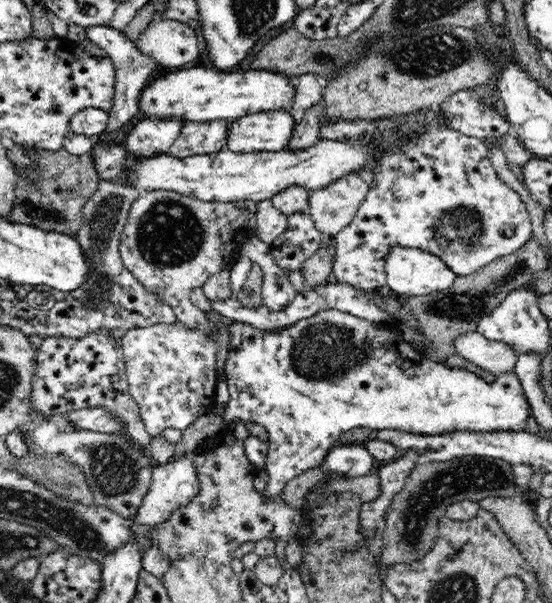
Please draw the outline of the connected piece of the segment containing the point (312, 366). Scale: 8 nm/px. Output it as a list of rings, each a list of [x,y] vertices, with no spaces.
[[[324,309],[317,314],[302,318],[283,330],[275,332],[266,332],[258,330],[251,324],[232,321],[228,324],[230,332],[233,334],[233,340],[229,342],[229,352],[224,364],[224,374],[231,398],[226,404],[226,410],[221,415],[229,424],[235,420],[251,421],[261,424],[267,429],[269,434],[268,453],[266,454],[263,468],[267,470],[267,484],[264,488],[265,495],[279,495],[285,488],[285,485],[292,479],[309,470],[321,466],[328,449],[334,446],[334,443],[342,439],[344,432],[353,430],[353,428],[365,427],[376,431],[385,429],[404,430],[406,433],[425,434],[433,436],[445,436],[451,432],[471,432],[471,433],[495,433],[495,432],[523,432],[523,424],[533,414],[531,406],[523,393],[523,387],[519,383],[514,370],[505,372],[497,376],[497,379],[491,383],[476,374],[463,369],[454,369],[448,367],[445,362],[437,363],[432,361],[429,356],[419,352],[411,345],[400,332],[400,328],[392,327],[390,324],[370,322],[369,319],[353,316],[344,311],[336,309]]]

